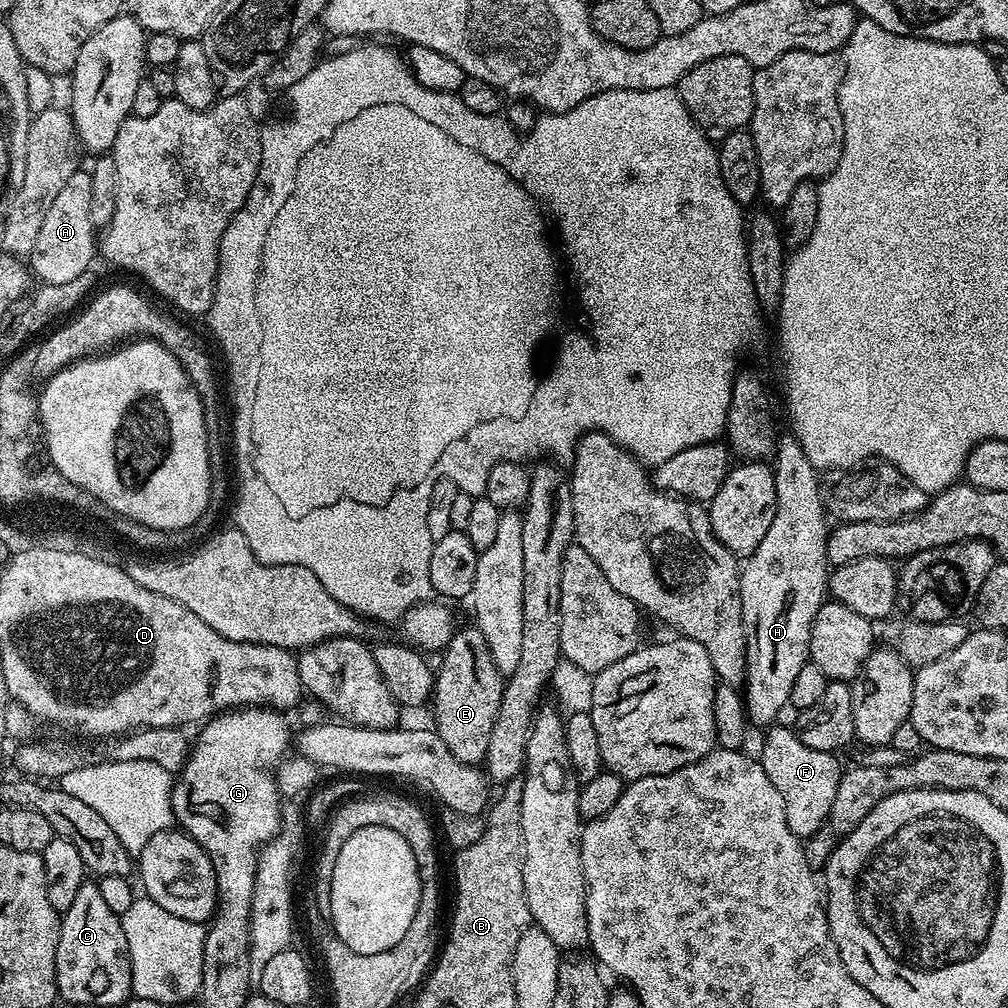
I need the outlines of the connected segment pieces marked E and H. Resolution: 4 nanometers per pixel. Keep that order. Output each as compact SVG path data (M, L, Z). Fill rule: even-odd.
M474 626L461 627L453 633L450 643L439 653L440 668L434 672L434 687L430 708L436 711L434 731L446 742L446 750L458 758L477 766L483 765L486 749L490 747L490 734L494 731L494 718L505 686L505 677L490 658L489 646Z
M781 435L776 445L774 457L774 482L776 483L776 513L766 538L758 542L758 550L743 561L740 569L740 601L742 618L746 630L746 674L742 685L742 695L748 709L748 719L753 725L772 726L777 723L783 708L789 707L788 699L798 670L809 663L810 626L818 610L826 603L828 592L828 534L829 517L826 515L826 500L822 495L822 484L818 470L806 458L806 450L796 441L795 435Z

